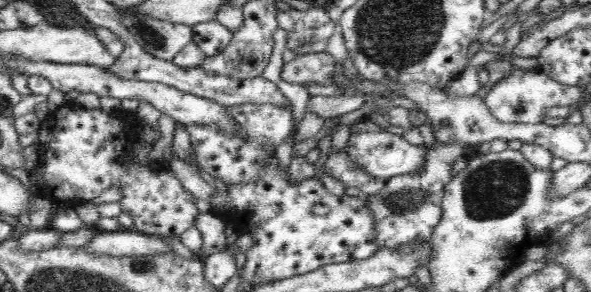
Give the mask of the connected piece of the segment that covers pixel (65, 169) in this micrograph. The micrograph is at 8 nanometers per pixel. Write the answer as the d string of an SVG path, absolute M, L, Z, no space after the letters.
M64 103L61 107L59 107L54 113L52 113L48 118L46 118L43 122L41 122L40 129L38 130L39 133L39 143L38 146L40 147L40 161L41 161L41 186L44 188L48 188L48 190L52 190L52 201L61 200L65 202L67 206L75 207L77 204L81 204L82 202L88 202L97 196L100 196L100 193L107 188L110 188L112 185L118 185L120 187L120 191L122 191L122 200L120 200L121 210L129 214L133 218L133 226L134 230L140 233L148 234L148 235L158 235L160 237L167 237L167 236L176 236L179 237L184 231L195 226L194 221L198 216L198 209L196 209L196 205L194 205L192 196L180 183L180 180L174 175L171 171L170 167L168 166L168 161L164 163L159 163L156 161L152 161L149 163L147 161L147 156L143 161L140 161L137 158L137 155L134 153L134 149L132 145L138 138L140 138L140 132L142 131L142 126L140 119L136 114L130 114L124 111L113 111L109 113L108 111L104 111L100 107L98 109L86 109L79 104Z

